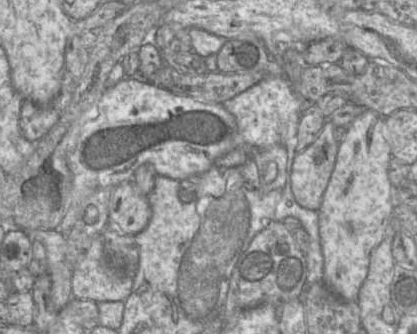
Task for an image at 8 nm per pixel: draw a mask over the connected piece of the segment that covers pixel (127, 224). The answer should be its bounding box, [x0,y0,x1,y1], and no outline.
[109,181,151,235]

